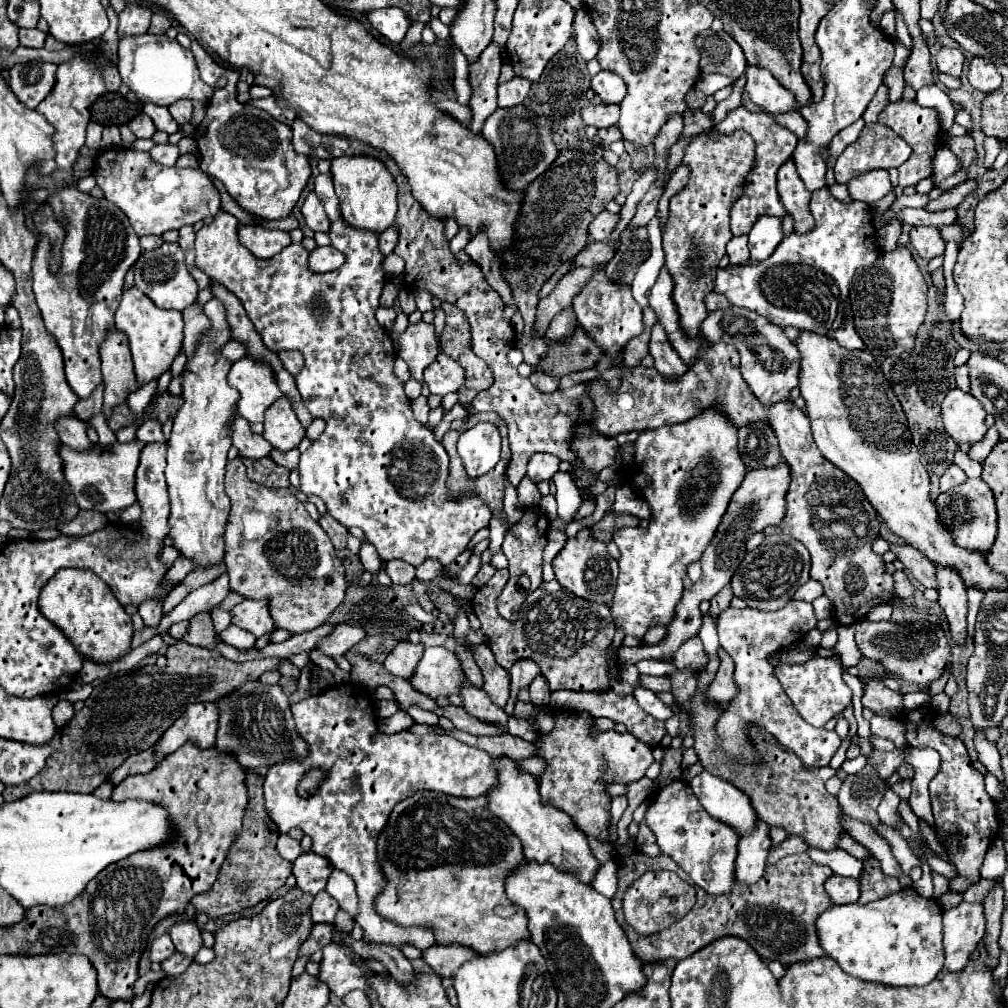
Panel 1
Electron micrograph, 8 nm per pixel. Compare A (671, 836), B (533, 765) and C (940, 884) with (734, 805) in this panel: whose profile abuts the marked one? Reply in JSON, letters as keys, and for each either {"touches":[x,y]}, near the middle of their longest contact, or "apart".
{"A":{"touches":[708,812]},"B":"apart","C":"apart"}

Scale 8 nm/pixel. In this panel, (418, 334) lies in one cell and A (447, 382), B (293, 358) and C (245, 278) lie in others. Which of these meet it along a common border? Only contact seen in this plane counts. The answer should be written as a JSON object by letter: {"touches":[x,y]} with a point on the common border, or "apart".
{"A":{"touches":[425,369]},"B":"apart","C":{"touches":[394,346]}}

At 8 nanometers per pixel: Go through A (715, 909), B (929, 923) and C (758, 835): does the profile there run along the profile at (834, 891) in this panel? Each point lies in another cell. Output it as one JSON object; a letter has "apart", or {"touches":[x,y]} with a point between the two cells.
{"A":{"touches":[825,889]},"B":{"touches":[844,904]},"C":"apart"}

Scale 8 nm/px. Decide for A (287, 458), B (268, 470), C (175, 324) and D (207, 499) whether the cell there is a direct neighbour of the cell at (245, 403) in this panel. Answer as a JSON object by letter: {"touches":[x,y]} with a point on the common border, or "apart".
{"A":"apart","B":"apart","C":"apart","D":{"touches":[232,387]}}

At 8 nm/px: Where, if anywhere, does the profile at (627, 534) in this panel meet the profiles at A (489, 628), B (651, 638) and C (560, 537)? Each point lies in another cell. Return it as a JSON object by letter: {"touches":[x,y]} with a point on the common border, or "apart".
{"A":{"touches":[612,617]},"B":{"touches":[651,628]},"C":"apart"}

